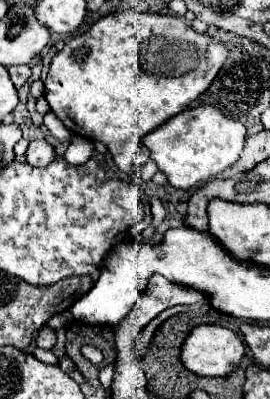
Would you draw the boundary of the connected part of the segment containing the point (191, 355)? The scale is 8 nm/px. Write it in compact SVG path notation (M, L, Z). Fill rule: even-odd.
M200 324L190 332L186 342L182 344L182 362L190 372L198 376L228 376L232 370L240 366L244 352L246 350L242 338L230 328L216 324Z

